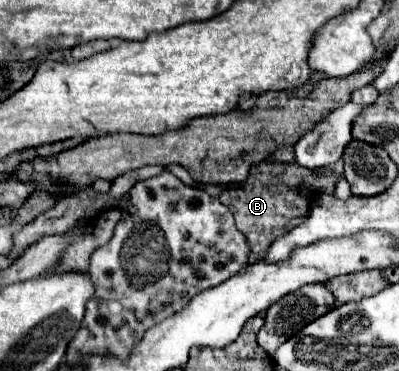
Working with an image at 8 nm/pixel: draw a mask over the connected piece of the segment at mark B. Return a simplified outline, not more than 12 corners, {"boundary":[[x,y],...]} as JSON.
{"boundary":[[264,160],[218,196],[266,256],[338,174]]}

